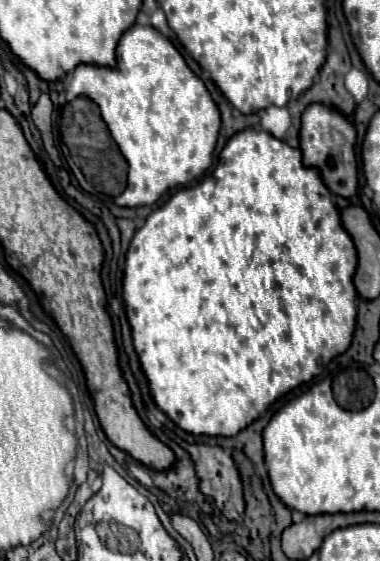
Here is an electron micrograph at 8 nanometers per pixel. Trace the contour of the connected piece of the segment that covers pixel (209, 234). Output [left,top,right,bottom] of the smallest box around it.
[123,128,357,436]

